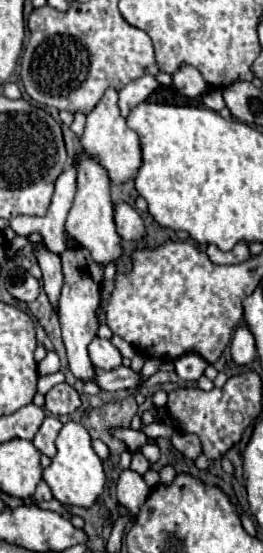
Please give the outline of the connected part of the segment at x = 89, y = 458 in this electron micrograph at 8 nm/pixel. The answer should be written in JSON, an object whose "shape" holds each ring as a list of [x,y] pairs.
{"shape":[[[70,420],[62,426],[62,430],[56,438],[56,456],[52,458],[52,464],[48,468],[44,468],[42,480],[46,480],[54,498],[58,502],[62,502],[64,506],[88,508],[102,494],[104,482],[106,482],[102,460],[96,456],[96,452],[92,448],[92,438],[82,424]]]}

